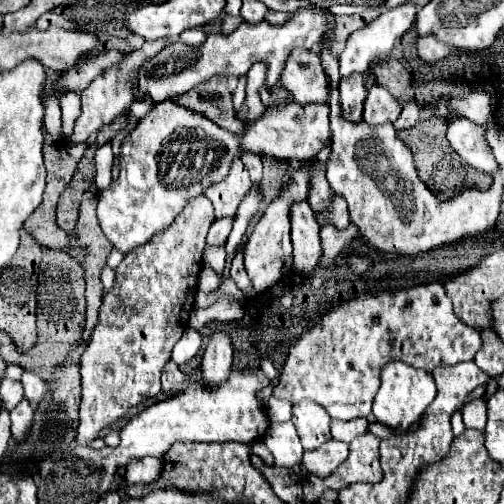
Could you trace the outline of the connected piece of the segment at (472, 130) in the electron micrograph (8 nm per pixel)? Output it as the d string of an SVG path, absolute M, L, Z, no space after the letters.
M456 118L448 124L448 142L452 148L476 170L494 176L500 166L492 154L490 144L484 136L484 126L478 126L466 118Z

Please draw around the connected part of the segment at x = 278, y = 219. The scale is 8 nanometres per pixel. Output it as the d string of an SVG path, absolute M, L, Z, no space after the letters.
M294 172L296 184L288 188L288 192L280 192L280 196L266 208L264 216L256 224L254 232L250 234L246 242L246 252L244 252L244 266L248 272L248 278L252 282L254 292L264 292L270 286L274 286L282 274L284 274L284 262L292 256L292 242L290 242L290 232L288 232L288 204L292 200L306 200L308 194L308 172Z

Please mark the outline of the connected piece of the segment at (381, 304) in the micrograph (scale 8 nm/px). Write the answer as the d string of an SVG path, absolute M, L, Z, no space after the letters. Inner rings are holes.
M438 282L414 286L410 290L400 292L380 292L376 296L362 294L356 300L350 300L340 308L328 312L318 326L314 326L308 334L304 334L298 342L292 344L272 396L278 400L288 400L292 404L300 402L302 398L308 398L324 406L332 418L352 420L370 414L372 398L376 394L376 388L380 386L380 368L386 362L402 360L406 364L432 372L436 366L452 366L462 360L472 360L480 346L480 332L464 324L452 312L452 302L446 296L444 286Z

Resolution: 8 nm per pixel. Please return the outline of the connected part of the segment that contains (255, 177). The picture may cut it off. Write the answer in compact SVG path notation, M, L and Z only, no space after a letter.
M244 150L240 154L240 158L246 164L252 182L260 182L262 180L262 158L258 154L254 154L254 152L248 152L248 150Z

